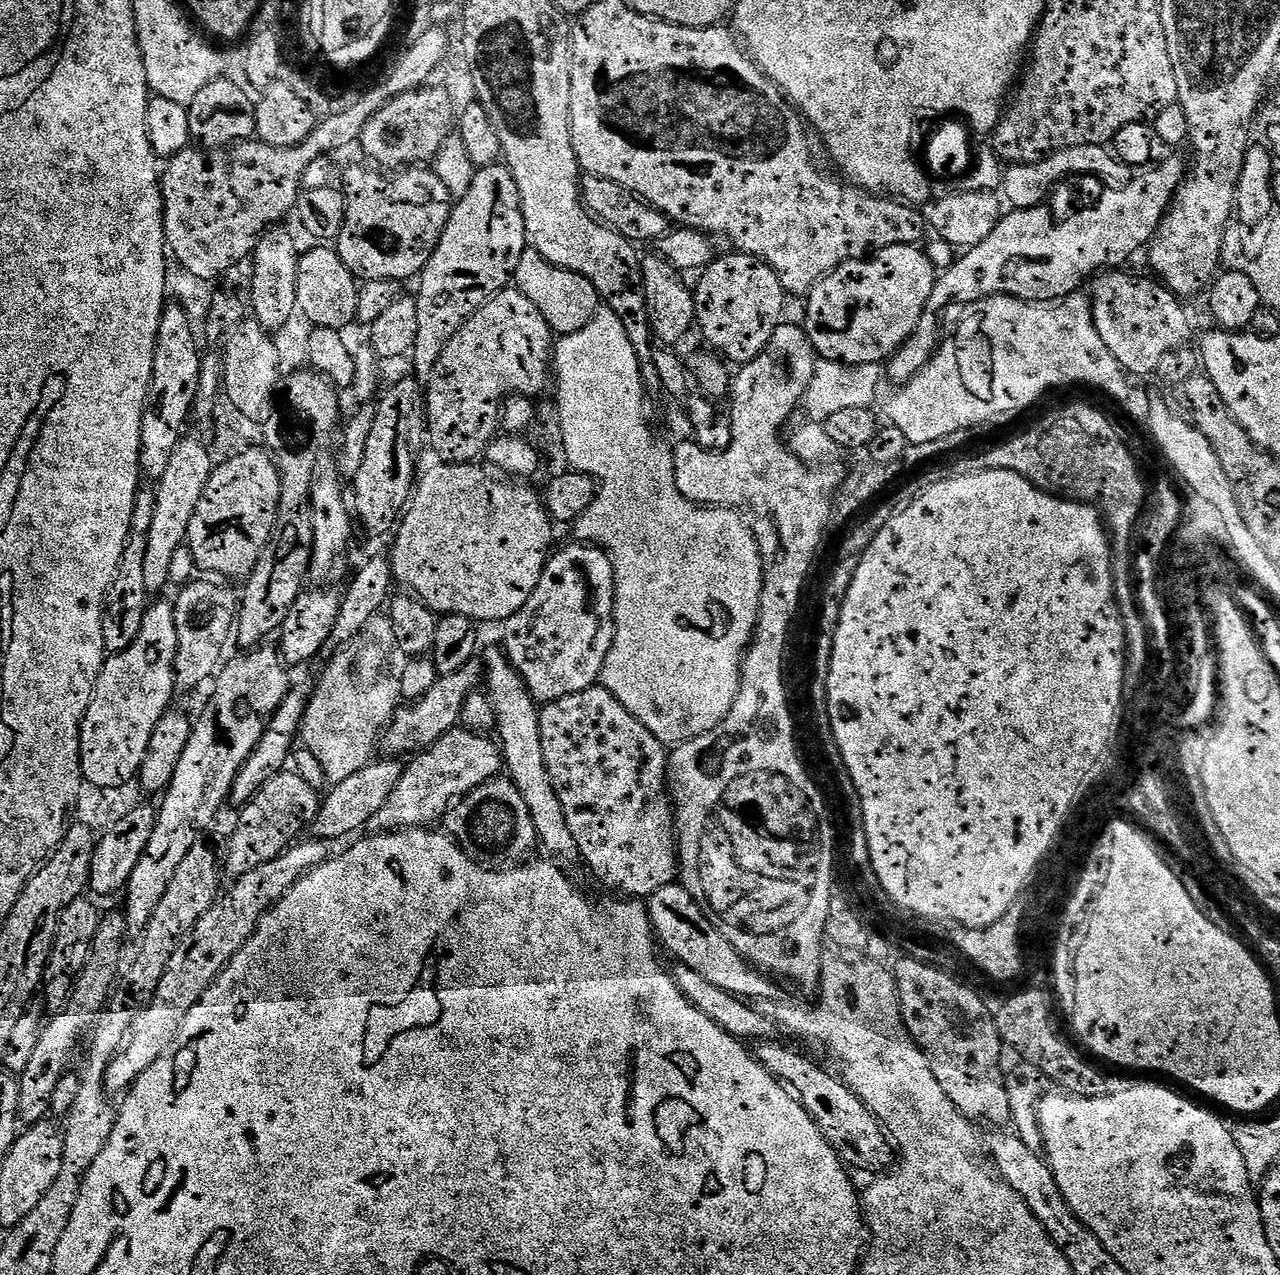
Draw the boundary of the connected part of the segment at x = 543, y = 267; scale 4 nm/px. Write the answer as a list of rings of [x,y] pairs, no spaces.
[[[531,246],[524,249],[518,262],[514,284],[522,295],[530,298],[534,306],[538,306],[542,318],[546,318],[557,337],[569,336],[582,330],[582,326],[589,324],[602,307],[598,290],[586,277],[551,264],[541,252]]]

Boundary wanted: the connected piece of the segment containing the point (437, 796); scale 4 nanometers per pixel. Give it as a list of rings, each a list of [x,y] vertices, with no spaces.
[[[463,726],[453,728],[440,740],[434,742],[428,748],[423,749],[415,757],[417,759],[411,765],[407,765],[405,772],[400,779],[398,786],[394,788],[394,794],[386,798],[386,806],[370,818],[367,831],[372,834],[381,832],[399,832],[405,828],[428,828],[436,819],[447,817],[450,809],[461,798],[473,792],[478,786],[482,786],[488,780],[497,779],[505,767],[503,751],[495,739],[490,739],[487,735],[479,732],[469,731]]]

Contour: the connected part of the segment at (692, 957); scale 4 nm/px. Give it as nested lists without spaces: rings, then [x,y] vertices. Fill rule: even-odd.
[[[668,884],[662,890],[656,891],[649,899],[648,909],[659,943],[663,947],[665,945],[686,967],[698,971],[710,984],[748,1002],[781,999],[782,992],[776,985],[779,983],[756,965],[749,964],[744,956],[734,950],[733,944],[717,930],[716,925],[705,915],[682,884]]]

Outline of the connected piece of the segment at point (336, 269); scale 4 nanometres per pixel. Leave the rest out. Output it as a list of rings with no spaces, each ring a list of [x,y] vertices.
[[[316,246],[301,255],[297,278],[297,304],[299,313],[312,322],[317,328],[340,330],[355,323],[359,283],[351,270],[344,264],[337,251],[330,246]]]

